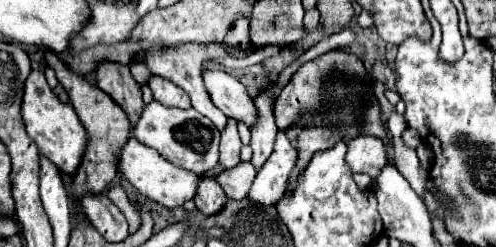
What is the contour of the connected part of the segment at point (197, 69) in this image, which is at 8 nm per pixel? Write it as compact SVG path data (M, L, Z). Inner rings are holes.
M183 42L183 44L173 44L173 46L151 46L149 50L141 50L135 54L135 58L139 62L143 62L153 74L159 74L159 76L165 76L167 80L171 80L173 84L177 84L179 88L183 88L189 98L191 98L191 106L201 112L203 116L207 116L215 126L217 130L225 128L227 124L227 116L215 108L215 104L209 100L209 94L205 92L205 86L201 84L201 72L203 72L203 62L209 62L213 58L225 58L225 56L231 56L231 58L247 58L251 54L255 54L259 50L259 46L251 44L249 48L241 48L241 46L227 46L223 42L211 42L211 44L197 44L197 42Z

